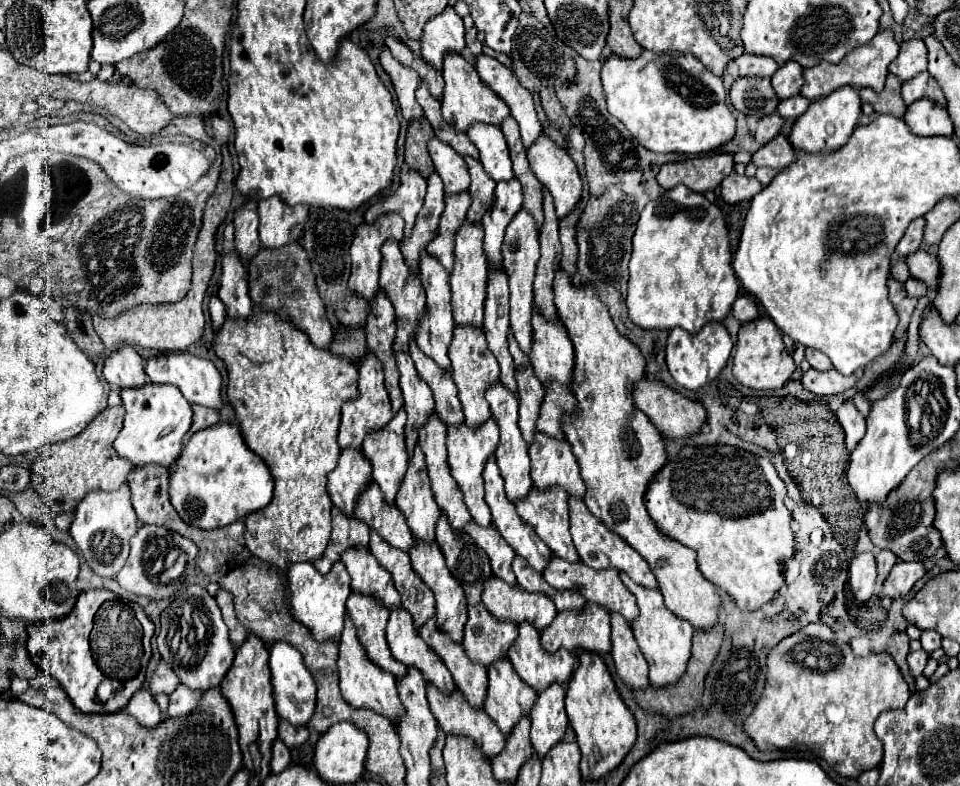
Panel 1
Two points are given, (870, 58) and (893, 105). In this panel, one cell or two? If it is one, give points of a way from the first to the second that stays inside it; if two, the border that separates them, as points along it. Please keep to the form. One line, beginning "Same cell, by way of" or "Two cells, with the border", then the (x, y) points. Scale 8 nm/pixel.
Two cells, with the border (859, 90), (869, 87), (872, 88), (874, 91), (880, 92), (884, 88), (889, 73)

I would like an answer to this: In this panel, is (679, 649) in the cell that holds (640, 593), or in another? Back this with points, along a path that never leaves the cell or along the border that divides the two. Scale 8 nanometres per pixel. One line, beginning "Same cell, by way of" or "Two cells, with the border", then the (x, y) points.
Same cell, by way of (660, 621)

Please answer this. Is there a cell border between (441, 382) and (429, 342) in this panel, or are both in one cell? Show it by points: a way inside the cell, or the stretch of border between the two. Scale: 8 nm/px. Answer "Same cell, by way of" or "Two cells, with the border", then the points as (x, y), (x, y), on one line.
Two cells, with the border (415, 340), (424, 355), (433, 359), (434, 363), (442, 371), (451, 372)

